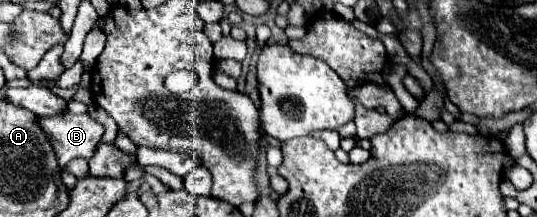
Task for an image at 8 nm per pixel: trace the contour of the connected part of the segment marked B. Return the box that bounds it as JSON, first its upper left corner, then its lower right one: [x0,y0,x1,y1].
[37,111,103,167]

